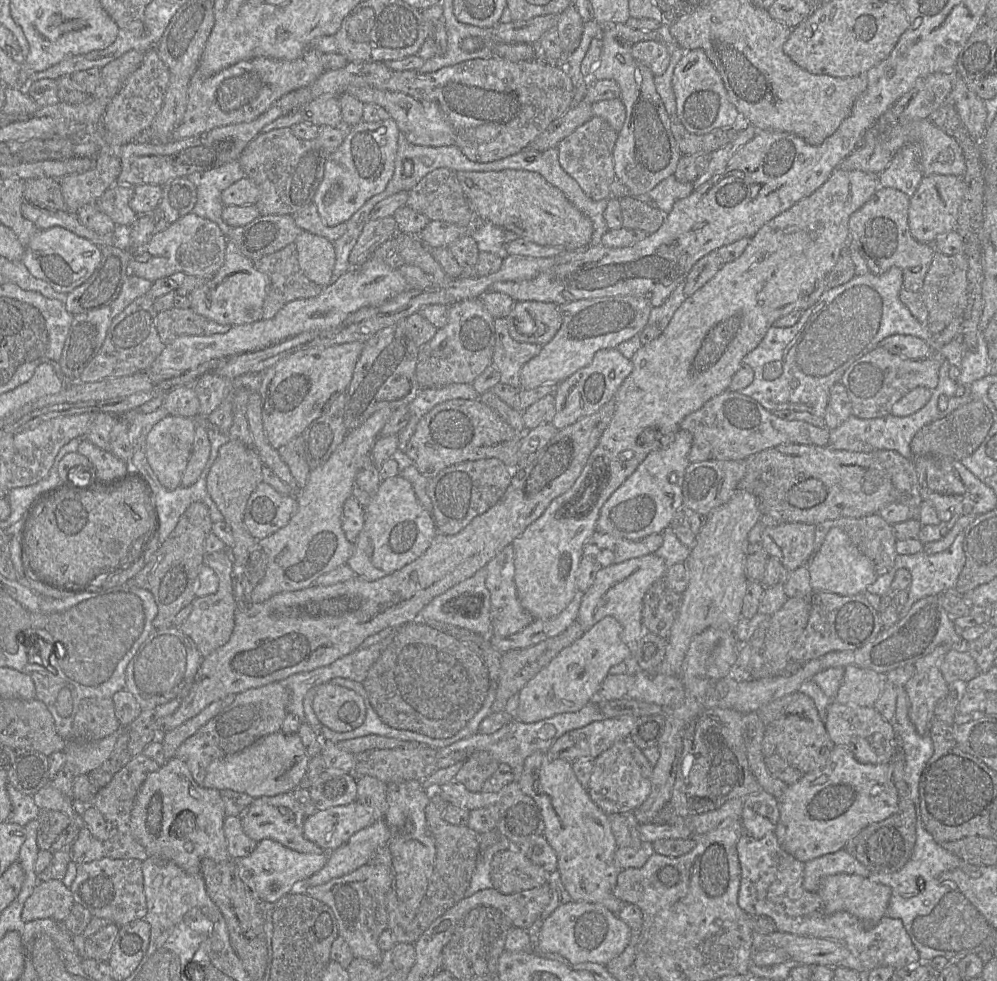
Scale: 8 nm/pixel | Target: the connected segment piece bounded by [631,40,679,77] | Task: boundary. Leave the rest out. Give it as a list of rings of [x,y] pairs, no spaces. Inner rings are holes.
[[[641,41],[631,46],[632,56],[647,66],[656,76],[662,75],[669,66],[671,52],[679,47],[674,41],[664,44],[658,41]]]

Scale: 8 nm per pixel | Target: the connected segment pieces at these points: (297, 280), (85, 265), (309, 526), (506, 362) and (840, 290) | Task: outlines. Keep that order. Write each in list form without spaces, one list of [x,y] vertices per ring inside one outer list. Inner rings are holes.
[[[294,243],[253,261],[253,264],[268,279],[262,320],[271,319],[291,301],[316,297],[323,291],[323,287],[309,280],[300,269]]]
[[[62,227],[38,230],[24,249],[22,262],[35,278],[48,283],[56,292],[68,294],[86,282],[102,256],[101,248]]]
[[[390,406],[381,407],[361,426],[347,432],[329,459],[311,470],[306,486],[297,493],[297,510],[290,521],[268,537],[258,540],[267,556],[267,568],[263,578],[250,592],[251,602],[260,603],[281,592],[308,588],[321,575],[347,563],[353,554],[354,544],[346,539],[342,530],[343,505],[351,496],[358,470],[365,458],[371,456],[372,446],[392,412]]]
[[[495,318],[495,346],[491,365],[499,370],[499,383],[520,389],[520,372],[524,364],[537,356],[544,345],[514,340],[509,333],[506,318]]]
[[[892,267],[883,274],[873,274],[869,272],[868,274],[865,275],[859,276],[855,275],[851,280],[849,280],[845,284],[833,288],[827,288],[815,304],[813,304],[812,306],[803,311],[801,318],[796,324],[790,327],[778,327],[772,325],[767,331],[763,340],[759,343],[759,345],[743,358],[743,363],[747,363],[749,366],[752,367],[754,371],[754,379],[751,382],[751,384],[749,384],[747,387],[743,388],[739,392],[753,398],[769,411],[788,409],[795,411],[810,412],[817,416],[824,417],[830,396],[831,387],[835,383],[841,381],[844,372],[851,364],[853,364],[856,360],[860,359],[865,354],[872,351],[874,348],[876,348],[883,339],[895,334],[905,334],[919,337],[925,340],[927,343],[930,343],[934,340],[934,335],[927,329],[926,325],[921,324],[900,300],[899,293],[901,289],[903,289],[903,272],[898,267]],[[775,361],[781,362],[783,372],[775,380],[766,380],[764,377],[764,368],[768,363]]]

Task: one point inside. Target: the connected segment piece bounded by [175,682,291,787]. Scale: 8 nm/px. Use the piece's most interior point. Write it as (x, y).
(257, 712)

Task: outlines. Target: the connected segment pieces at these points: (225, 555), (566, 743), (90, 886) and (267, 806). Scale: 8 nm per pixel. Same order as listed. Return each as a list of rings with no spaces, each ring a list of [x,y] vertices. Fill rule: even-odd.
[[[229,550],[206,553],[204,565],[210,567],[217,575],[219,581],[218,589],[214,594],[196,597],[192,602],[190,615],[177,628],[188,636],[194,642],[201,655],[206,657],[229,640],[234,628],[236,600],[233,594],[233,561]]]
[[[629,715],[606,718],[562,735],[547,752],[550,759],[594,761],[617,741],[628,738],[637,718]]]
[[[105,856],[99,860],[78,864],[76,877],[69,888],[74,903],[86,908],[93,917],[108,919],[119,927],[144,919],[147,903],[142,862],[139,859],[112,859]]]
[[[287,792],[275,796],[255,798],[247,808],[247,811],[241,815],[241,821],[245,834],[256,842],[272,839],[299,853],[328,855],[331,851],[325,851],[305,837],[304,822],[306,817],[292,794]]]

